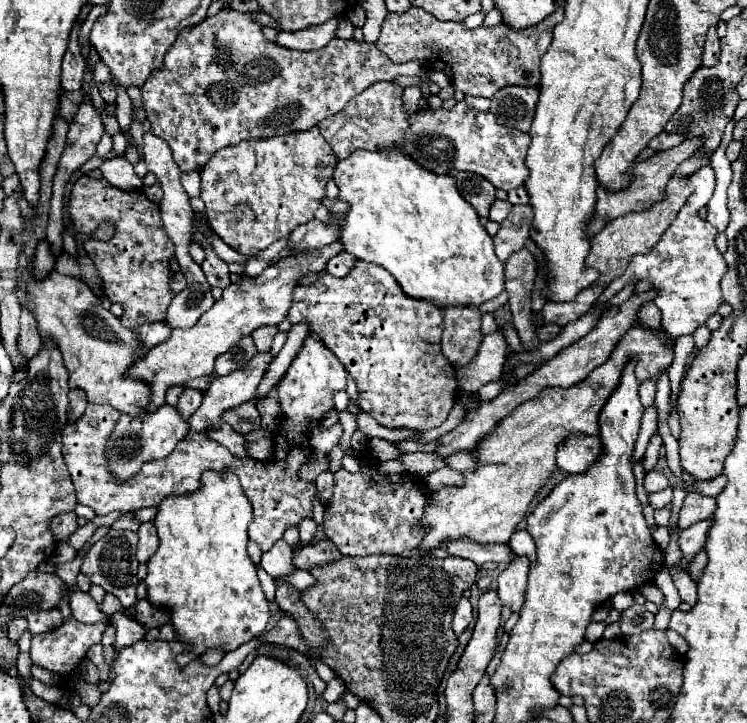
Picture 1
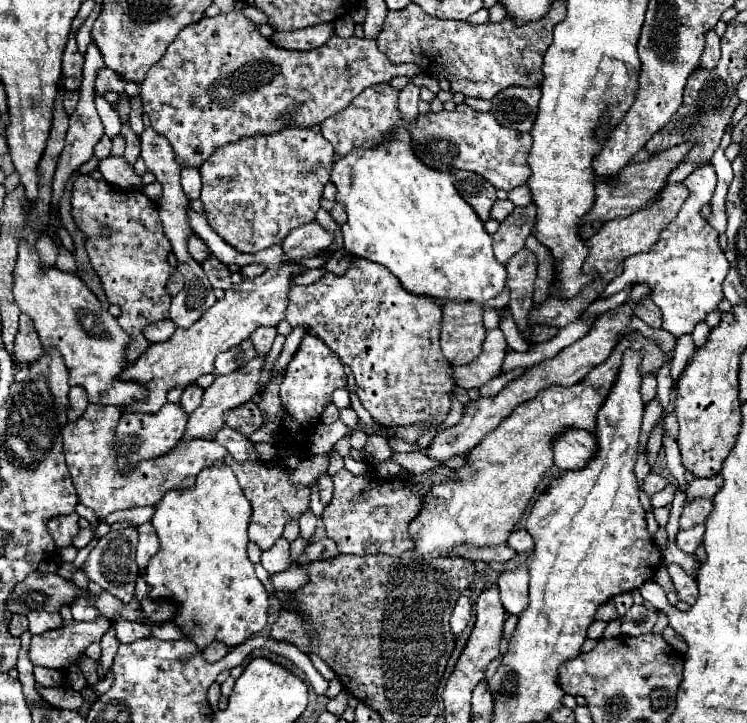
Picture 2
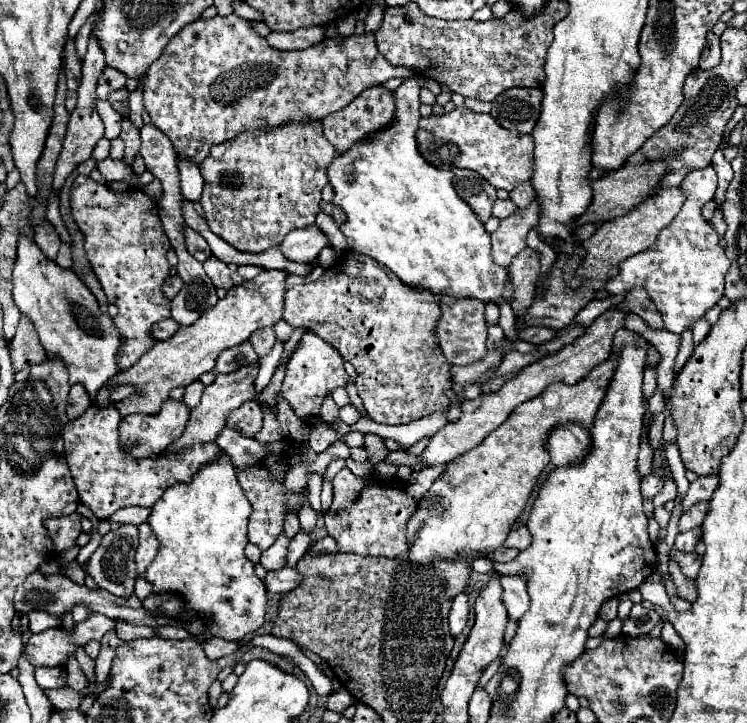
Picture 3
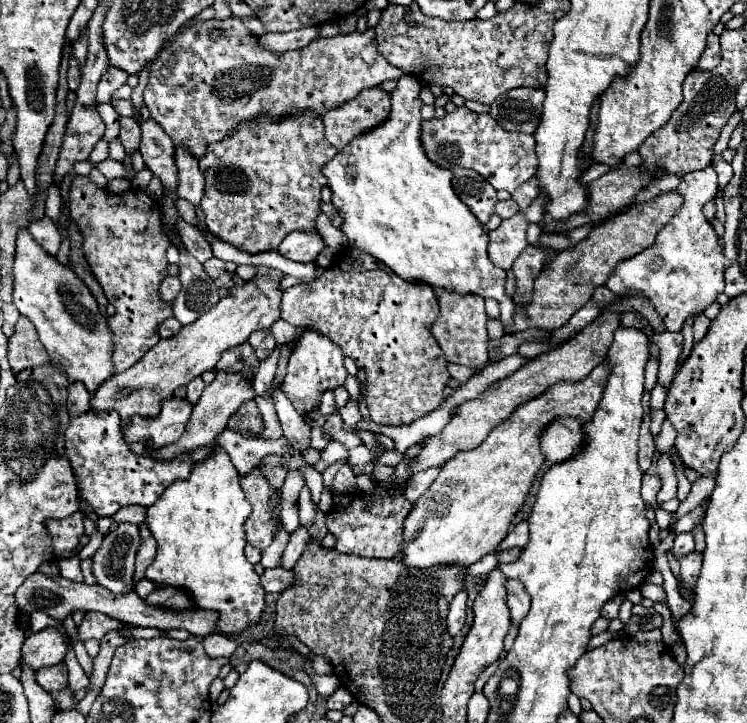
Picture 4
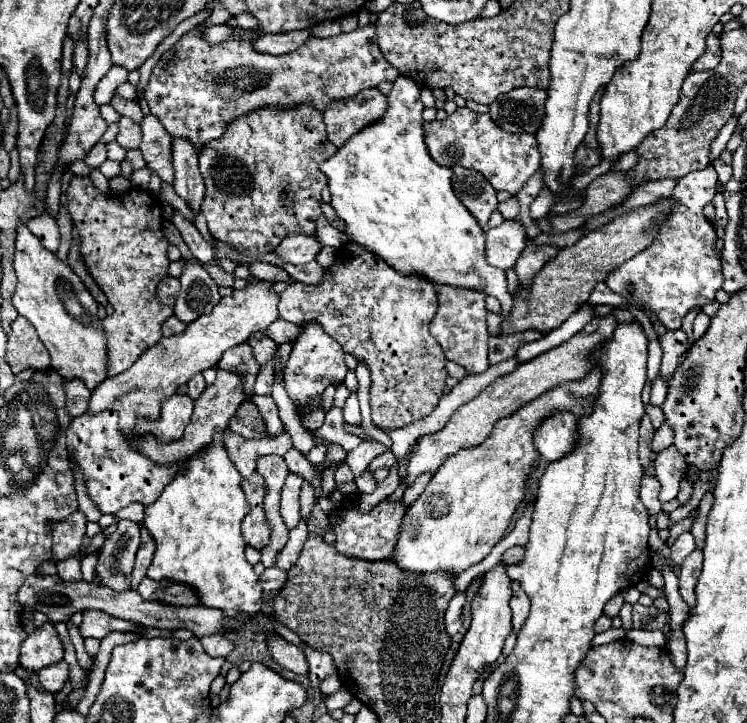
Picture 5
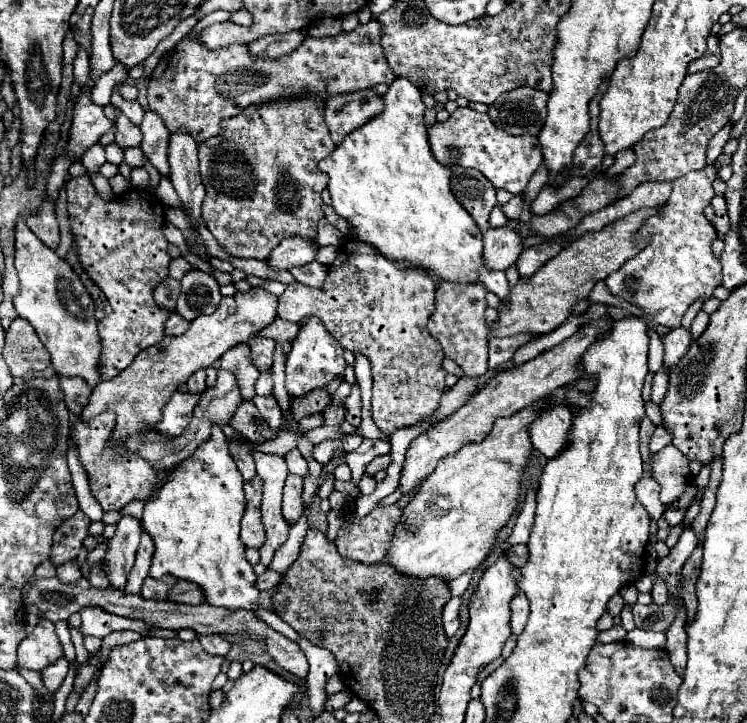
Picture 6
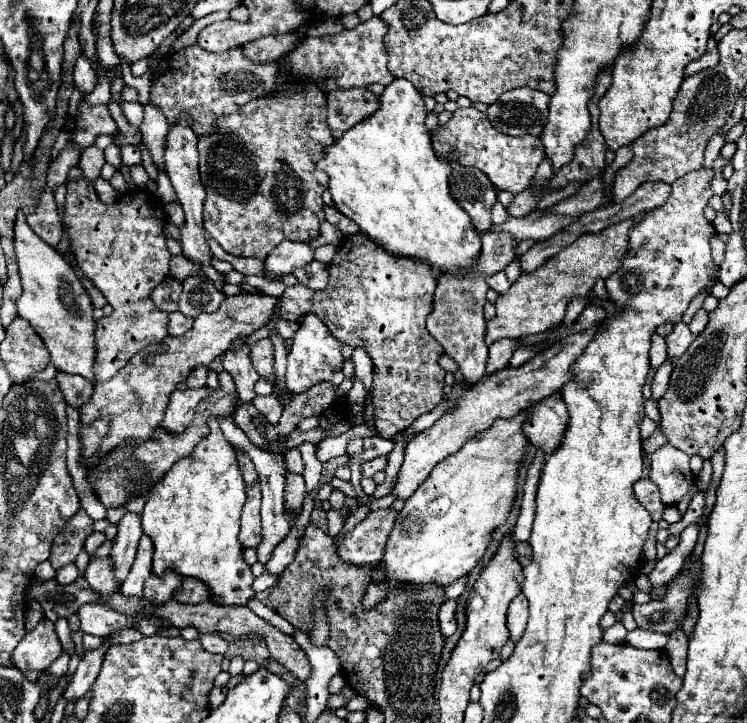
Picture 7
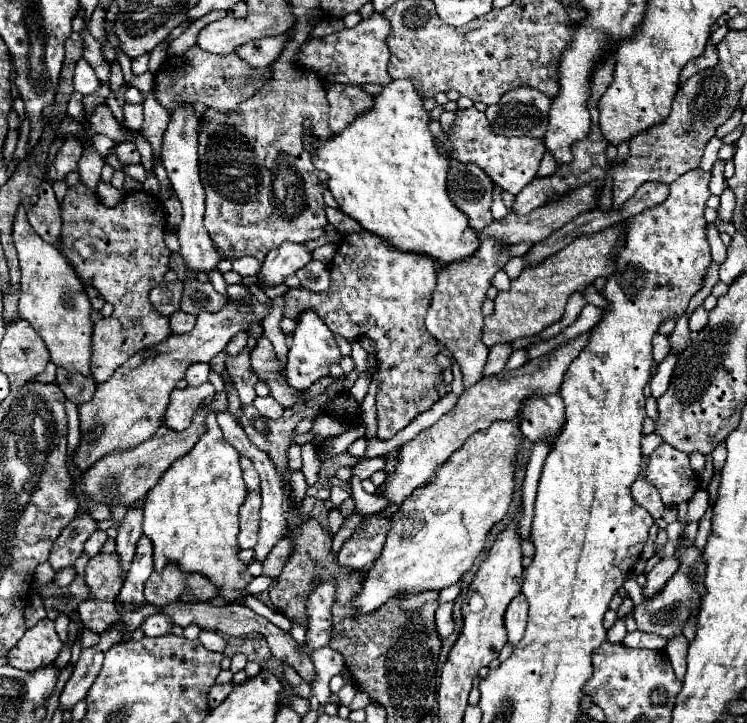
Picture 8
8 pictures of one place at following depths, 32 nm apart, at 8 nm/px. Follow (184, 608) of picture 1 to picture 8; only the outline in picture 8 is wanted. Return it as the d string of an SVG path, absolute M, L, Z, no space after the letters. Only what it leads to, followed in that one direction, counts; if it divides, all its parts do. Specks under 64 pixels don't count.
M216 414L206 416L206 432L200 436L200 440L194 444L192 452L186 456L180 456L158 480L158 484L146 494L144 500L144 534L152 540L154 546L154 568L160 572L166 562L174 560L180 562L180 568L184 572L202 572L206 574L216 586L220 586L220 596L226 600L238 600L242 598L244 588L252 580L252 576L246 572L246 564L238 560L238 510L244 502L248 490L242 480L240 470L240 454L234 446L230 446L216 422Z

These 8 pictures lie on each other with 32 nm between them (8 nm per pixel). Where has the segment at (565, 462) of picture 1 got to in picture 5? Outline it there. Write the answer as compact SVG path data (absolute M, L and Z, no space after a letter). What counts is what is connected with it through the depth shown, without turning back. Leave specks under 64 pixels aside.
M554 412L534 428L534 444L546 460L558 460L572 446L576 416L570 412Z

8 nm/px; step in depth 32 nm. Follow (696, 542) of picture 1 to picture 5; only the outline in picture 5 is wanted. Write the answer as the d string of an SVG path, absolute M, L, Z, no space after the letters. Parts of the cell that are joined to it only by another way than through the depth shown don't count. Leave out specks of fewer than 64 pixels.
M684 532L684 534L680 534L680 536L678 536L676 544L670 548L670 550L672 550L670 560L672 560L676 566L682 566L684 558L686 558L686 556L688 556L688 554L690 554L694 548L696 548L694 538L690 536L690 532Z

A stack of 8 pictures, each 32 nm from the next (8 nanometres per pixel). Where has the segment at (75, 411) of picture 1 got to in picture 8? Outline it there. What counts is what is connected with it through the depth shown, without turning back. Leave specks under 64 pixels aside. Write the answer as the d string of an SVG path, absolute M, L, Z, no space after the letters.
M64 368L56 370L56 382L62 388L62 392L66 394L66 398L72 400L74 404L84 404L84 402L92 400L94 392L96 392L96 380L94 380L94 376L70 374Z

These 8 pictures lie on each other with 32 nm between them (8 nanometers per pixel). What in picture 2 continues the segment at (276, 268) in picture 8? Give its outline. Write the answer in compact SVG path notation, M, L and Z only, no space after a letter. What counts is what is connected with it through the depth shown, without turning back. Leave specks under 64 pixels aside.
M314 222L314 224L306 224L306 226L292 230L284 238L282 250L286 258L304 260L304 258L312 258L320 254L330 244L332 244L332 236L318 222Z

